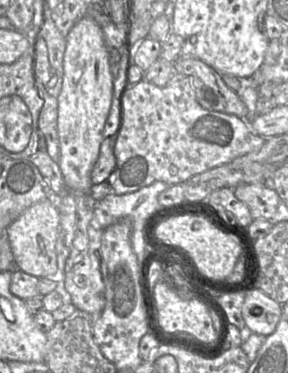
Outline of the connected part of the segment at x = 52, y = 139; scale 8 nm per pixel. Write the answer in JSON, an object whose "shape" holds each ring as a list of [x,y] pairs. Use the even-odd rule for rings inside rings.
{"shape":[[[37,80],[39,96],[43,99],[43,106],[38,118],[38,128],[44,134],[47,153],[53,161],[58,163],[60,157],[60,145],[57,132],[58,102],[51,96],[42,83]]]}

